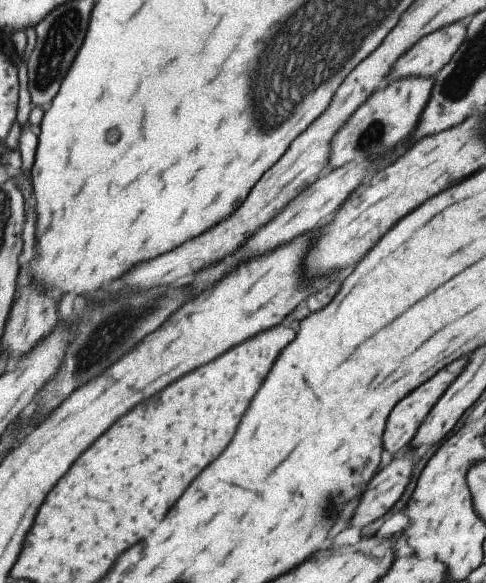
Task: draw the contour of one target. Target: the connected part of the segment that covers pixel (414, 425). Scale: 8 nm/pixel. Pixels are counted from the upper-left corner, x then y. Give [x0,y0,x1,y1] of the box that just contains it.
[384,358,464,453]

